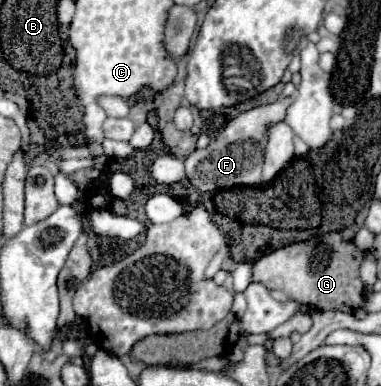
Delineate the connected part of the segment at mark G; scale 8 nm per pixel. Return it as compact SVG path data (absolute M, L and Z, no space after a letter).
M334 231L262 255L252 267L252 279L262 283L266 289L284 291L292 301L302 305L354 313L362 307L362 281L358 275L362 259L364 251L360 251L352 241L344 241L342 235Z

